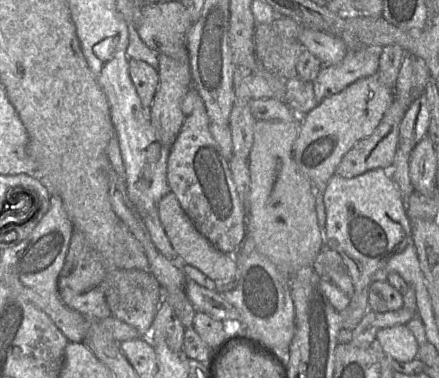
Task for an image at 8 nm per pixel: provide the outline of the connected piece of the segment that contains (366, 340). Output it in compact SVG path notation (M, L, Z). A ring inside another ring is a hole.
M402 307L384 313L367 311L366 316L350 333L349 343L358 348L368 348L375 340L378 330L395 325L406 325L416 316L416 310Z

